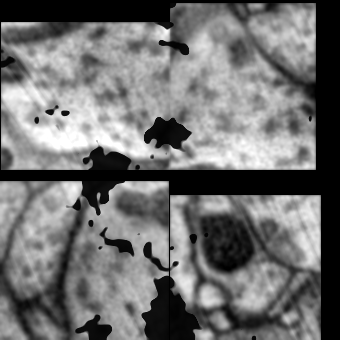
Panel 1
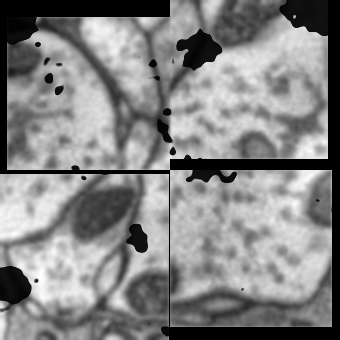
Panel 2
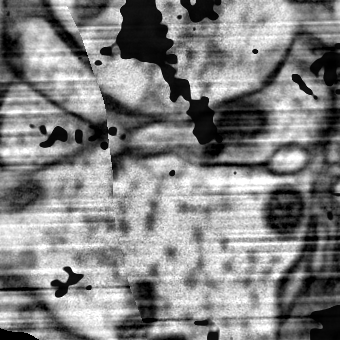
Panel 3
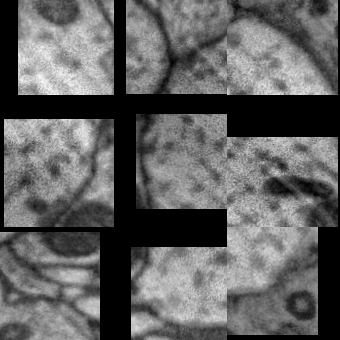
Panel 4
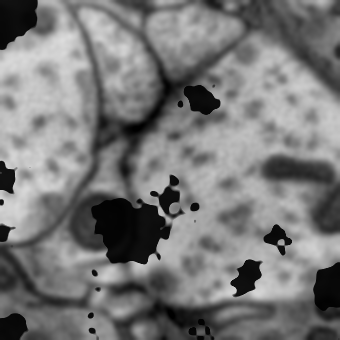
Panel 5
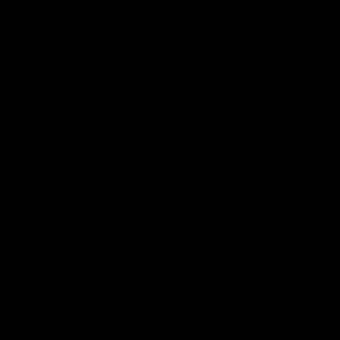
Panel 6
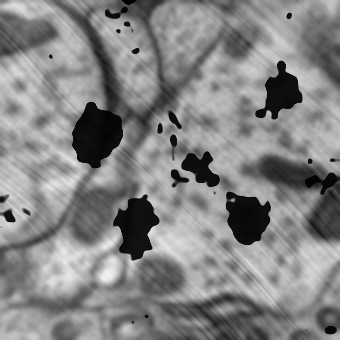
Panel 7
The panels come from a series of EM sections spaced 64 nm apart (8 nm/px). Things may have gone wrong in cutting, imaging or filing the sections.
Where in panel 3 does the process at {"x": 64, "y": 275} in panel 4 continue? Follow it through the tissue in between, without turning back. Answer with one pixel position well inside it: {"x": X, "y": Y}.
{"x": 286, "y": 161}

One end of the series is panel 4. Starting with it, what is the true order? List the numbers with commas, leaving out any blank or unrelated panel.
4, 5, 1, 7, 3, 2

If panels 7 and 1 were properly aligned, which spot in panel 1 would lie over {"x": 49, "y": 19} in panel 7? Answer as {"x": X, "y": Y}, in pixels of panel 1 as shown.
{"x": 125, "y": 192}

